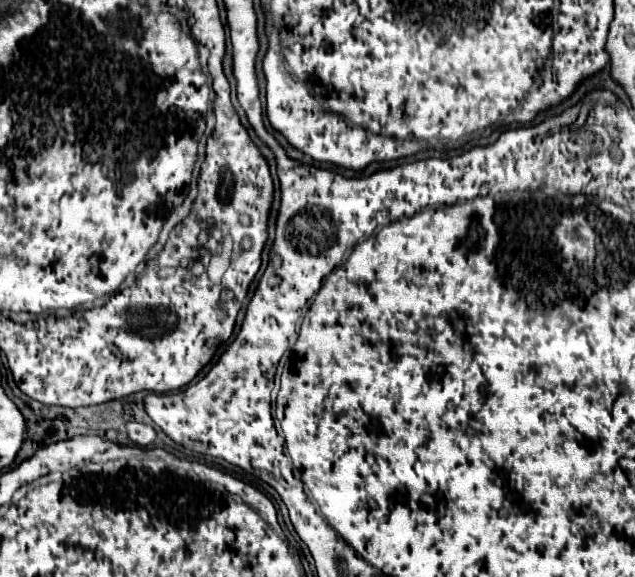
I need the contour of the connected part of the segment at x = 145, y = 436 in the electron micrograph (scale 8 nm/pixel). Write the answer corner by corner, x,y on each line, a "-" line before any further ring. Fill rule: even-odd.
129,423
127,435
129,435
131,443
135,443
139,447
147,447
155,439
155,429
151,425
143,425
143,423

